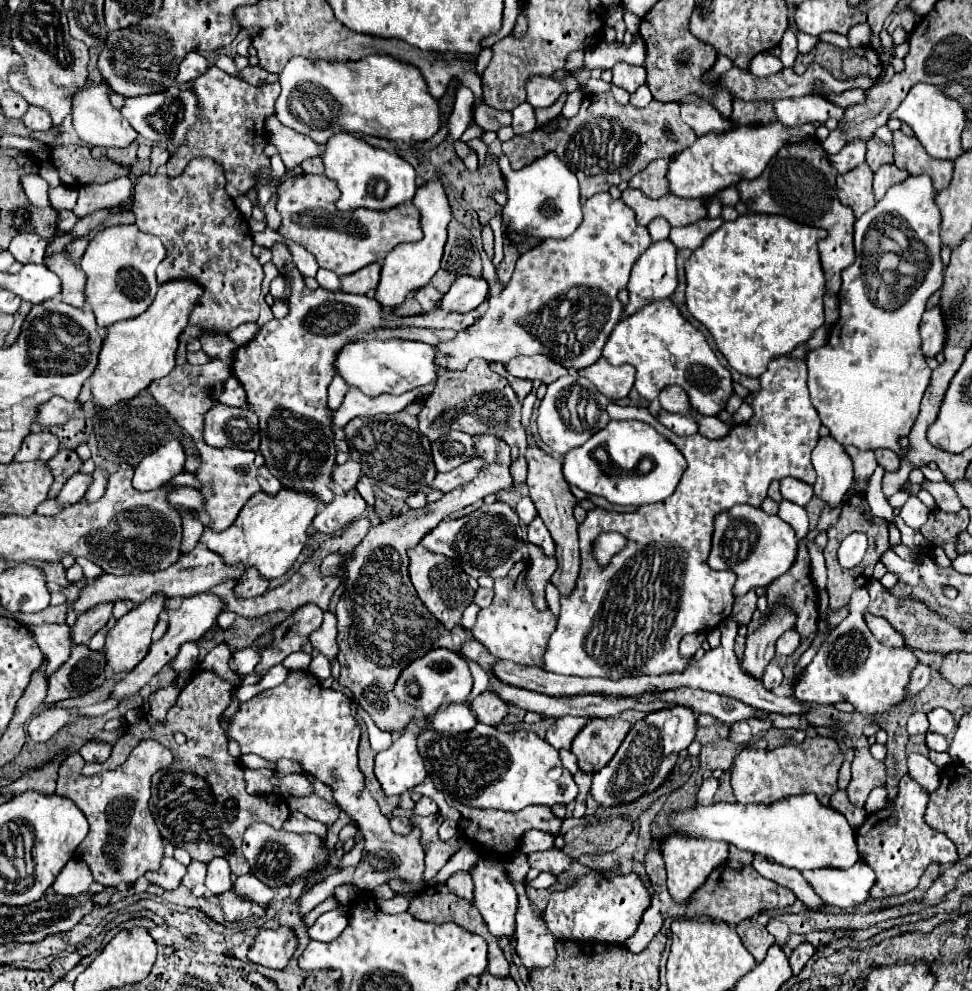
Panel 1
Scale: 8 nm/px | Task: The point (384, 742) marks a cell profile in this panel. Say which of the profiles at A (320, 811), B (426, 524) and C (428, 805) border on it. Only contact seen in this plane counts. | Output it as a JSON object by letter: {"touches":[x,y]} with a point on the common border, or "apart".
{"A":"apart","B":{"touches":[374,721]},"C":"apart"}

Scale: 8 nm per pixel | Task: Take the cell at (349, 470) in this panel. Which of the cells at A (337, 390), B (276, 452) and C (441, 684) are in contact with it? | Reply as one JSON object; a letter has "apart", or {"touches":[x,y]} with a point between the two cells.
{"A":"apart","B":{"touches":[331,471]},"C":"apart"}

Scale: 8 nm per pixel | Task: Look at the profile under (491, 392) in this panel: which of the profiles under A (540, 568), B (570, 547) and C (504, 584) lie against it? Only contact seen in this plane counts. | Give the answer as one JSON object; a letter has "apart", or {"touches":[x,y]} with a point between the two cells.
{"A":"apart","B":{"touches":[526,463]},"C":"apart"}

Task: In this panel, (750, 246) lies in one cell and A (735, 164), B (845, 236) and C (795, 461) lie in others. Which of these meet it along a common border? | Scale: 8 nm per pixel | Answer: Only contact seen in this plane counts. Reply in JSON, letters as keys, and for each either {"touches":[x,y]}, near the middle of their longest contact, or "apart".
{"A":"apart","B":{"touches":[806,225]},"C":{"touches":[768,363]}}

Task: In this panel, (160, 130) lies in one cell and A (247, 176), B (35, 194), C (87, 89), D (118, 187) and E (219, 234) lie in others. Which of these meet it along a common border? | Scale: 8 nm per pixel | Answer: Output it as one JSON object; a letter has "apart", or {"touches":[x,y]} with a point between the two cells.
{"A":{"touches":[194,124]},"B":"apart","C":{"touches":[128,122]},"D":"apart","E":"apart"}

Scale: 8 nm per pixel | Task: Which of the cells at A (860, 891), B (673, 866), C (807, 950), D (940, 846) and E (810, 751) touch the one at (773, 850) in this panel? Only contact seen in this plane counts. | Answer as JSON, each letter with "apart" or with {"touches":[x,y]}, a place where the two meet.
{"A":{"touches":[832,867]},"B":{"touches":[700,836]},"C":"apart","D":{"touches":[856,845]},"E":{"touches":[785,797]}}

